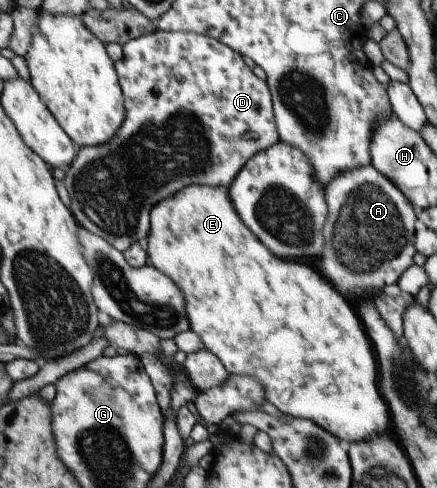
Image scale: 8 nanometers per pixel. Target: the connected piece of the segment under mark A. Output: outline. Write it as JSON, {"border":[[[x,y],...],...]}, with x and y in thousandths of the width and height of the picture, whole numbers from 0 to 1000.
{"border":[[[849,334],[835,340],[824,340],[812,346],[787,348],[785,355],[771,355],[760,371],[751,373],[741,389],[741,408],[751,422],[751,436],[741,459],[741,486],[744,496],[735,525],[725,529],[730,549],[739,557],[739,566],[789,609],[796,611],[805,605],[826,607],[831,615],[854,613],[863,602],[876,598],[876,590],[886,582],[908,580],[918,564],[947,541],[945,525],[950,525],[950,467],[952,463],[952,436],[954,430],[943,420],[943,414],[899,377],[883,361],[876,361]]]}

